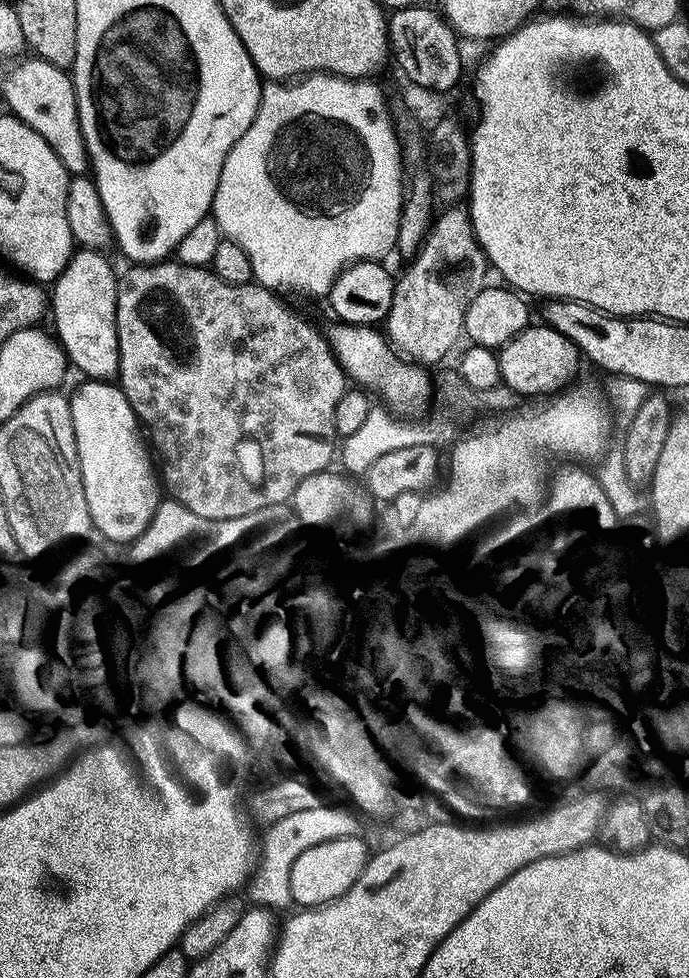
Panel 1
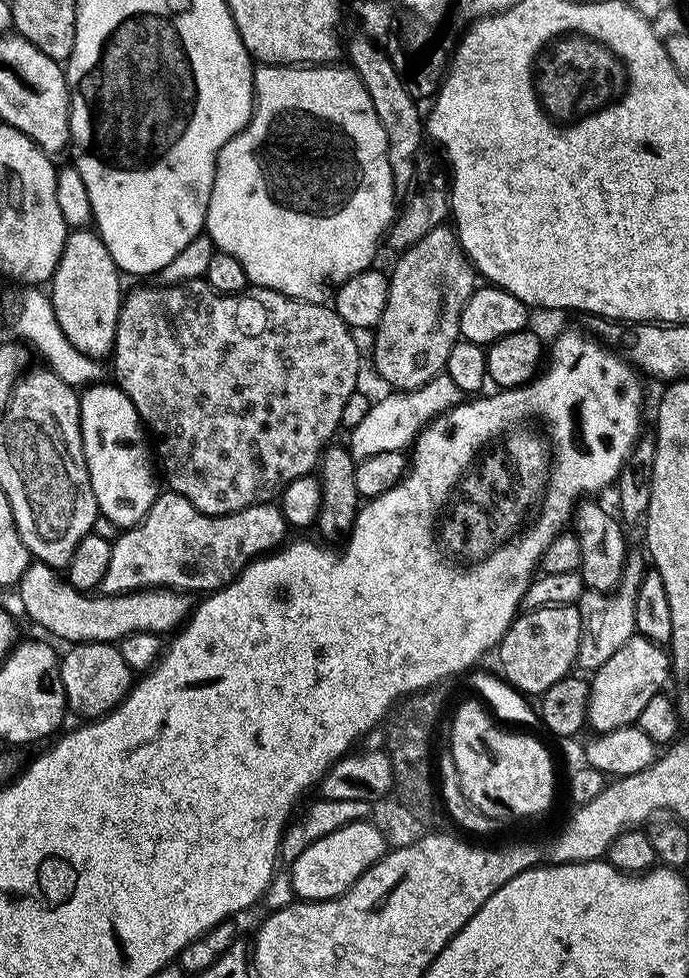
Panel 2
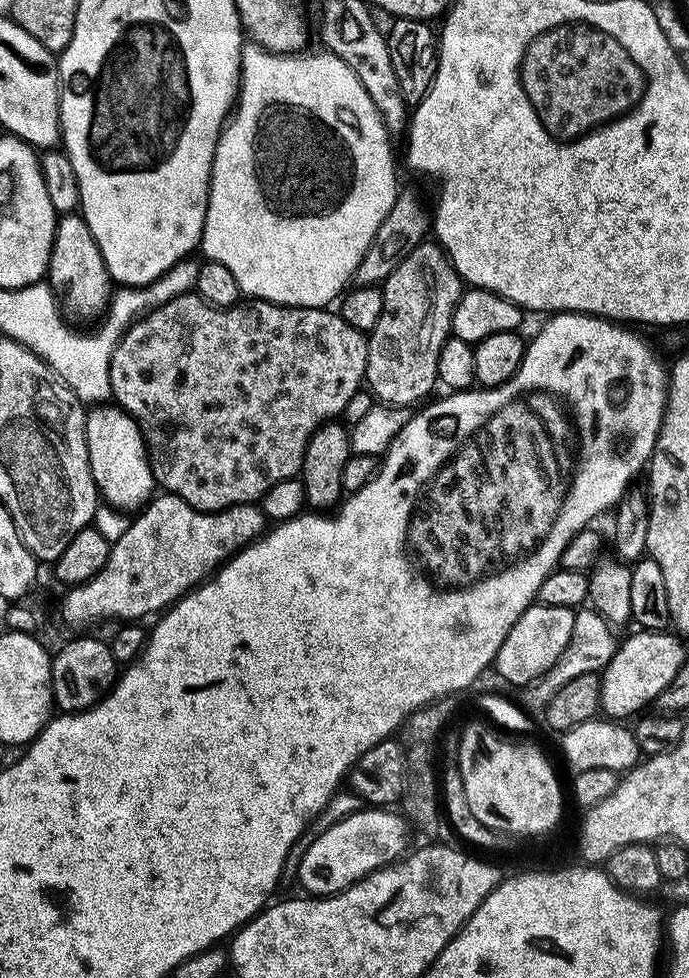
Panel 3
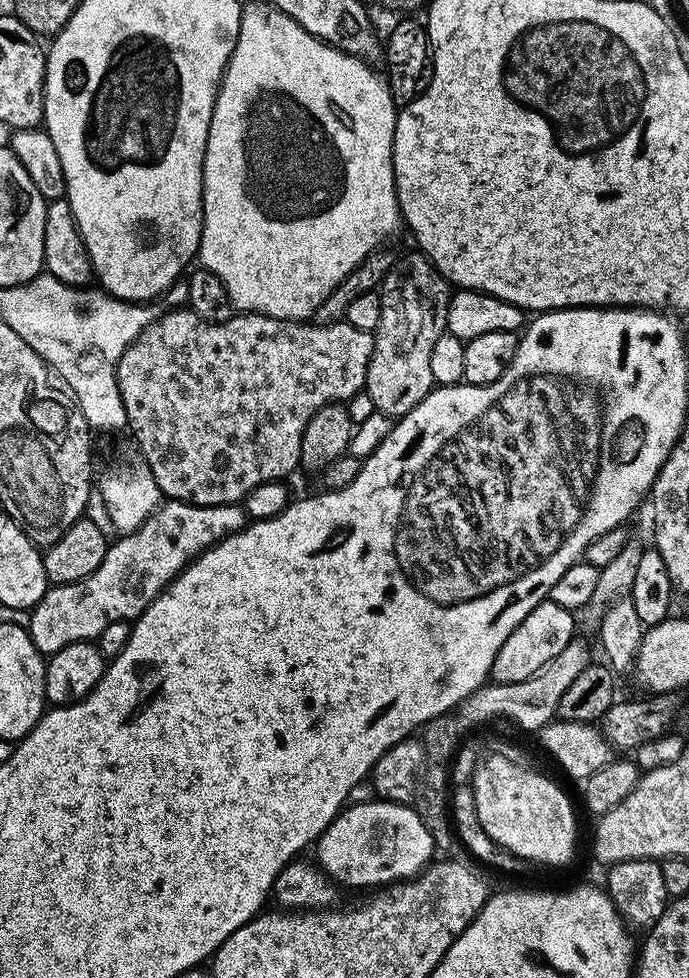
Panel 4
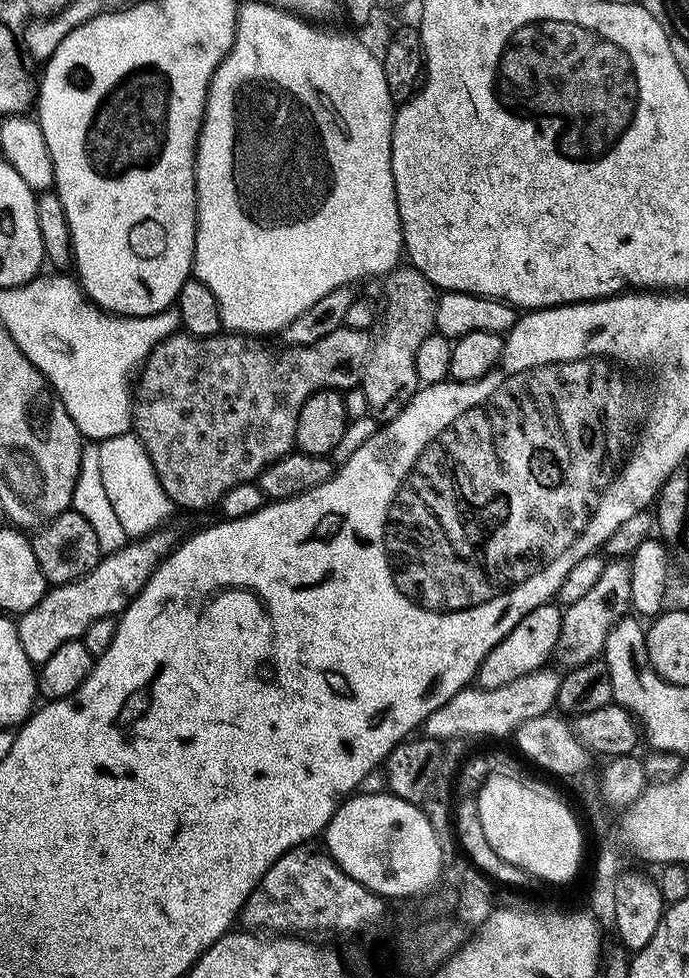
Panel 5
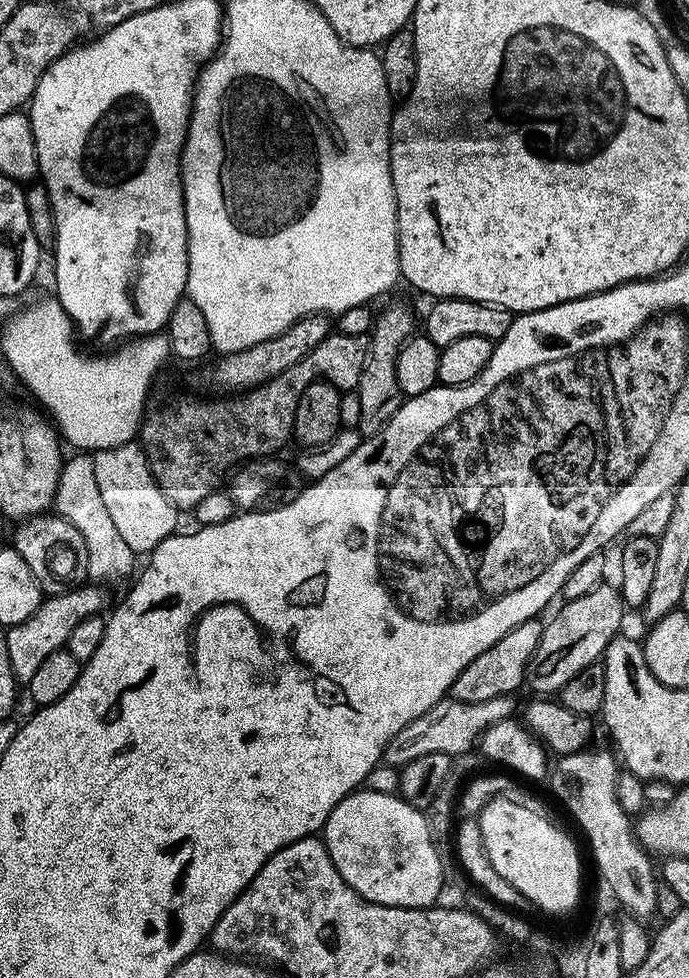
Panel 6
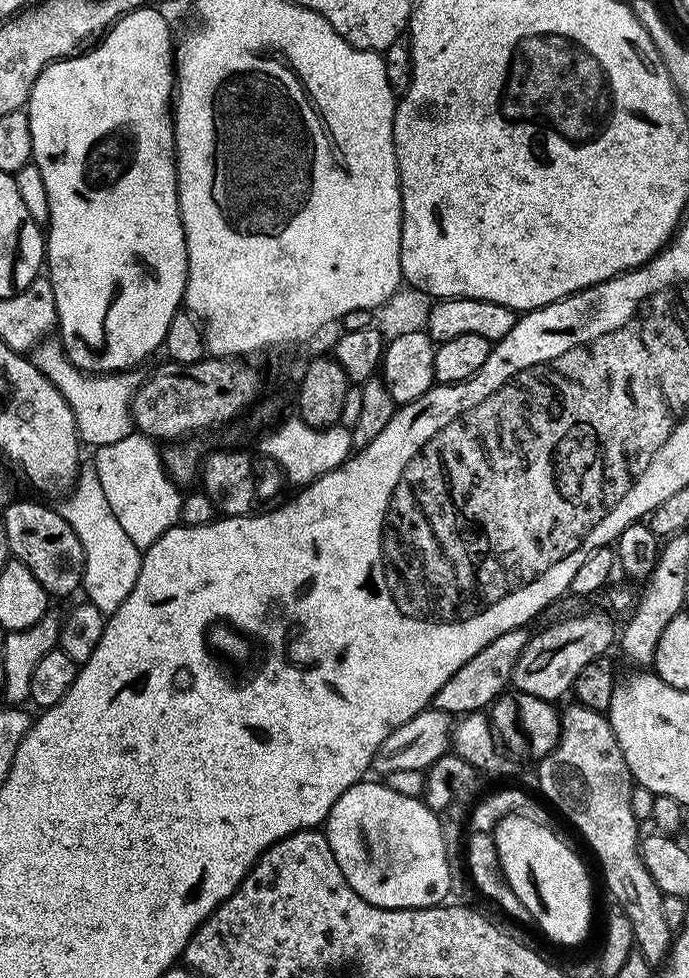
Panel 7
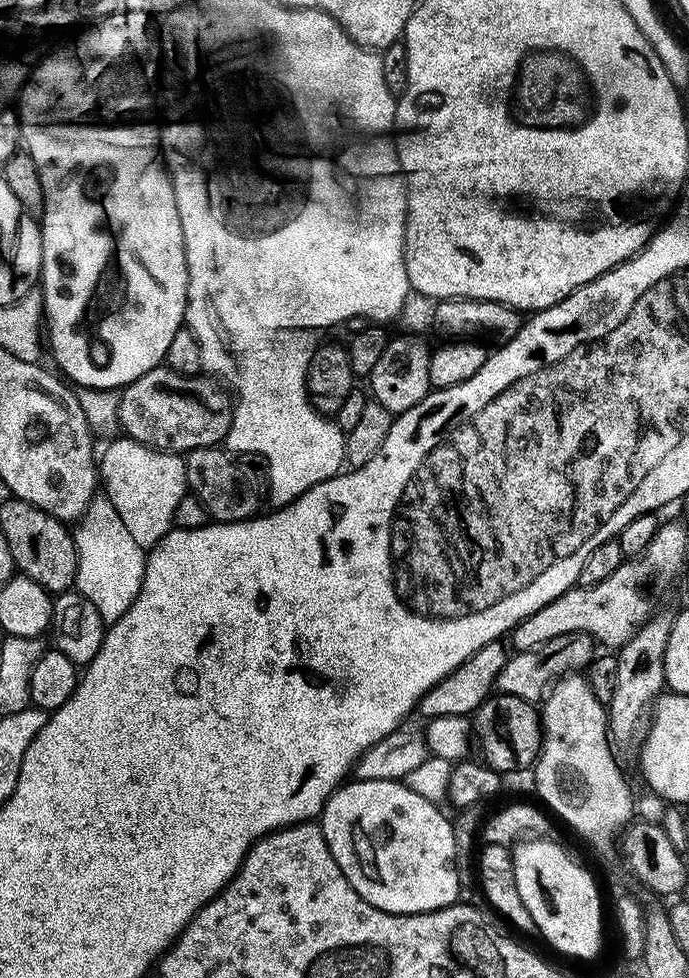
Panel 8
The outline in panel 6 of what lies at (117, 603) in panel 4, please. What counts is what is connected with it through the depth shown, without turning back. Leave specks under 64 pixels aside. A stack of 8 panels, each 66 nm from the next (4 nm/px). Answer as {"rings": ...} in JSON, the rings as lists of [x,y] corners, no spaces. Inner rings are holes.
{"rings":[[[73,586],[67,590],[57,591],[49,598],[41,599],[38,610],[26,618],[26,622],[11,625],[7,629],[8,657],[12,663],[12,671],[15,672],[17,681],[26,682],[42,666],[46,658],[50,658],[52,652],[59,652],[67,645],[68,638],[74,626],[86,618],[97,615],[104,604],[104,596],[96,588],[84,588],[85,586]]]}

